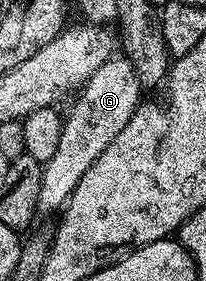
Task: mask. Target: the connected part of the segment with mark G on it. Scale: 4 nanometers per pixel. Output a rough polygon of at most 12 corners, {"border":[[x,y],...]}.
{"border":[[112,58],[66,113],[36,213],[58,213],[141,103],[137,70]]}

